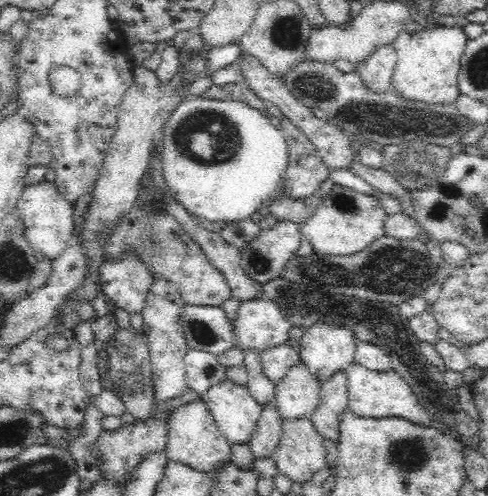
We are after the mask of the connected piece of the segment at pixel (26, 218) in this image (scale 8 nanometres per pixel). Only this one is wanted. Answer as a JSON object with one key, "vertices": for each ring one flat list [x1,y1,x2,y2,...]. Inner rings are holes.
{"vertices":[[54,182,26,185,18,200,17,209,25,228,25,239,36,254,40,253,52,262,65,252,73,226,72,203,58,192]]}

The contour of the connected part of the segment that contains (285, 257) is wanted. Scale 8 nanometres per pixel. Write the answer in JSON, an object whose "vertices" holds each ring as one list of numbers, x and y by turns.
{"vertices":[[292,220,274,221,274,225,269,229,261,229,246,246,239,249,241,267,248,278,255,282,264,284,275,279,280,270,285,268,286,262,290,261,299,250,300,224]]}

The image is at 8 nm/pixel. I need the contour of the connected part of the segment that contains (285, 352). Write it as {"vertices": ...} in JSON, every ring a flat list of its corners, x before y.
{"vertices":[[290,342,261,351,264,372,274,386,299,360,298,351,292,349]]}

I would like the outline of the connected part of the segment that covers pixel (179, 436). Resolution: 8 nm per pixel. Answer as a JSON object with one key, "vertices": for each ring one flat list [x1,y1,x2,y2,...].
{"vertices":[[200,399,175,408,165,419,164,430,166,431,165,448,168,449,170,461,186,463,194,467,194,470,207,472,219,463,229,460,232,445,217,428,207,404]]}

